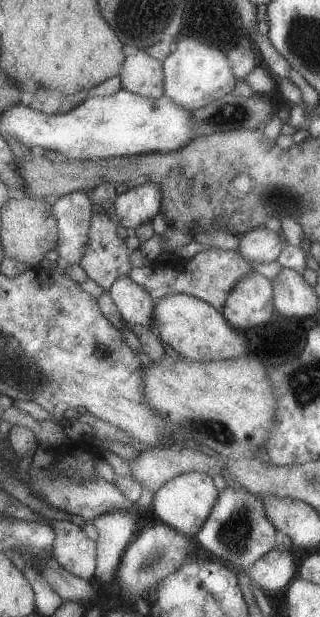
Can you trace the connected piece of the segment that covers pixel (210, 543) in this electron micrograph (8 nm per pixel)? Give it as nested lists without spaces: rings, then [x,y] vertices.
[[[228,486],[221,491],[220,503],[205,528],[198,534],[197,540],[206,550],[221,558],[224,564],[236,571],[248,571],[277,544],[277,530],[257,495]]]

